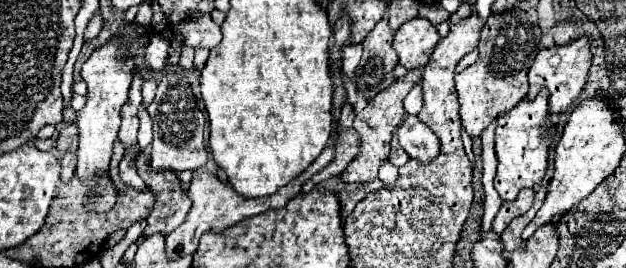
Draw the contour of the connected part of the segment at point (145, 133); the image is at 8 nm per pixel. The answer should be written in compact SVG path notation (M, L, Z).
M144 106L138 108L138 118L140 118L140 130L138 130L138 146L144 150L148 144L152 144L152 120L146 112Z

